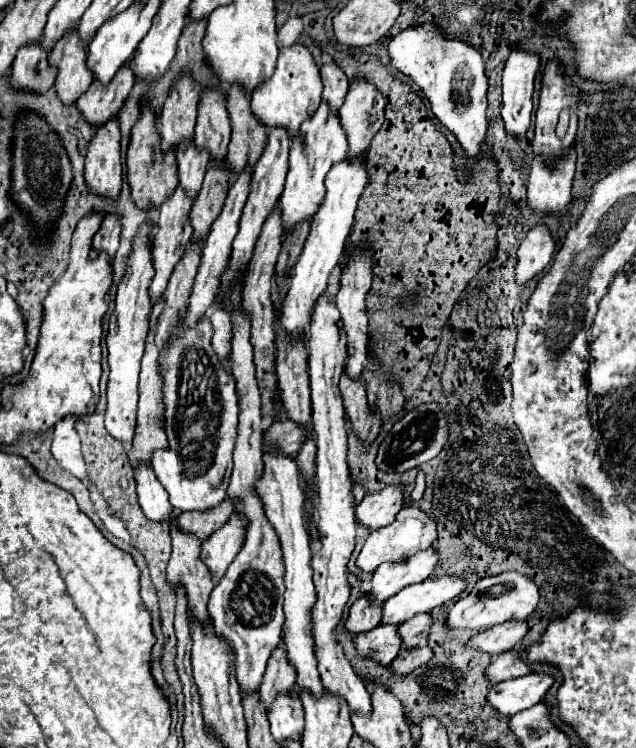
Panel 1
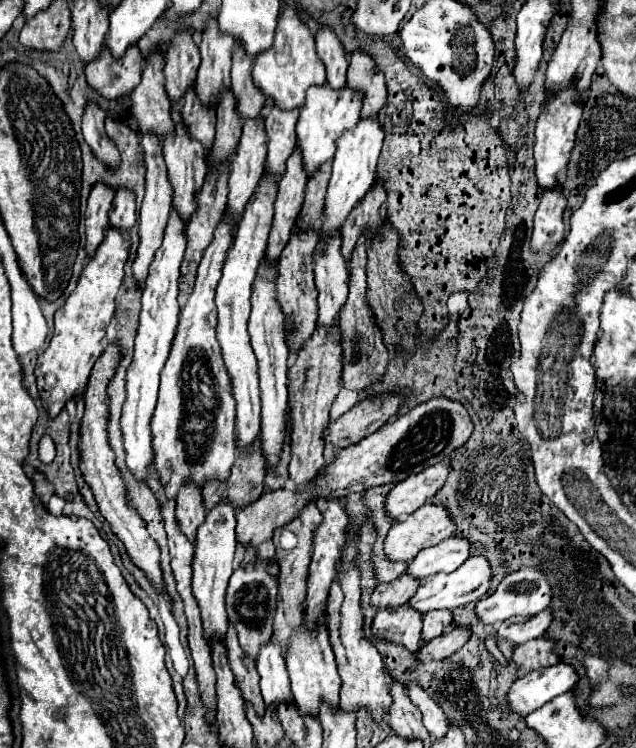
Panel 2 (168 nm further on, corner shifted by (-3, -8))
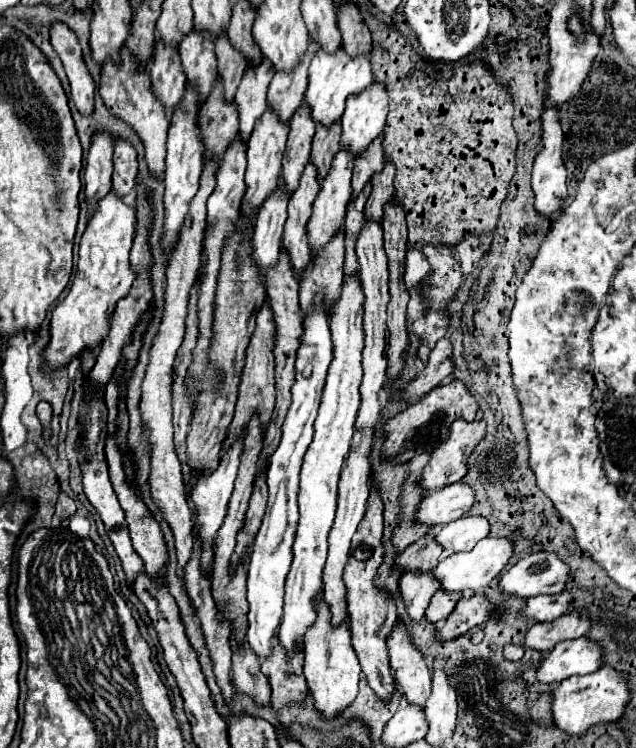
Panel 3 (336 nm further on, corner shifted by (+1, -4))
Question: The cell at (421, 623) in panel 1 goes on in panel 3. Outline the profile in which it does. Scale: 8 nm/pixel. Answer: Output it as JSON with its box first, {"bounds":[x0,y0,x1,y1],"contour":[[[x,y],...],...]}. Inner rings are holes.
{"bounds":[426,589,462,623],"contour":[[[438,589],[438,591],[434,593],[428,609],[426,609],[426,619],[428,619],[430,623],[440,623],[442,619],[446,619],[446,617],[454,611],[454,607],[456,607],[456,603],[458,603],[460,597],[462,597],[460,591]]]}

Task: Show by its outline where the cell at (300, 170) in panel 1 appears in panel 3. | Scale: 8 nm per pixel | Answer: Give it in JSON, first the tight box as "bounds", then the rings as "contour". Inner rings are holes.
{"bounds":[306,47,372,125],"contour":[[[342,47],[334,53],[328,53],[324,49],[320,49],[316,53],[316,57],[312,59],[310,71],[308,71],[308,91],[306,91],[306,103],[312,109],[312,117],[316,123],[322,125],[330,125],[336,119],[342,117],[344,113],[344,105],[348,95],[360,93],[366,85],[372,83],[372,71],[370,71],[370,59],[366,55],[358,55],[358,57],[350,57],[342,51]]]}

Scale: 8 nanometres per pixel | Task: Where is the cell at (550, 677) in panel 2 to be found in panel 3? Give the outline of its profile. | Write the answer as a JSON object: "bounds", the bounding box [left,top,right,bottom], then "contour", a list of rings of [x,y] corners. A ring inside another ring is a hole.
{"bounds":[538,637,604,685],"contour":[[[584,637],[578,639],[566,639],[562,643],[558,643],[550,655],[542,661],[540,669],[538,669],[538,679],[542,683],[552,685],[554,681],[560,683],[570,675],[586,675],[586,673],[594,673],[602,667],[602,653],[604,649]]]}

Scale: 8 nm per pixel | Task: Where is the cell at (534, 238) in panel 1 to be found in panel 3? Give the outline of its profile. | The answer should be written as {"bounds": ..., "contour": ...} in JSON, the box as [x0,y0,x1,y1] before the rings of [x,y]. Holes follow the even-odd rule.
{"bounds":[532,107,568,215],"contour":[[[548,107],[542,111],[540,115],[540,123],[542,123],[542,147],[534,159],[534,169],[532,169],[532,189],[536,193],[536,209],[542,215],[550,215],[556,213],[568,193],[566,193],[566,167],[562,163],[562,131],[560,131],[560,117],[558,117],[558,109]]]}

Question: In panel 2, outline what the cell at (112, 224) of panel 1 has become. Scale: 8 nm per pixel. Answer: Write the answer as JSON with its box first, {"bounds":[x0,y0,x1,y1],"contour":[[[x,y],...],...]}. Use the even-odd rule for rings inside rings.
{"bounds":[110,189,136,229],"contour":[[[120,189],[114,197],[112,209],[110,209],[110,227],[130,229],[136,223],[136,205],[134,205],[134,193]]]}

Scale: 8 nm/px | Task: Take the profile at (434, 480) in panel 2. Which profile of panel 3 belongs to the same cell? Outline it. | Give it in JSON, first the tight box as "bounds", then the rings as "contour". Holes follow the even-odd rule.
{"bounds":[420,419,486,491],"contour":[[[456,419],[450,427],[450,435],[432,453],[428,467],[422,473],[420,485],[426,491],[460,481],[468,473],[468,457],[476,445],[486,437],[486,421],[464,421]]]}

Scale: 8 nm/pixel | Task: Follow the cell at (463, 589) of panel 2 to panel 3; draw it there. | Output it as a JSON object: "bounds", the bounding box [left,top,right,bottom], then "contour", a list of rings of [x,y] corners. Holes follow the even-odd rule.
{"bounds":[434,537,514,593],"contour":[[[484,537],[474,545],[474,549],[446,557],[442,563],[438,563],[434,573],[440,579],[440,585],[444,589],[482,593],[484,587],[508,565],[512,553],[514,553],[514,543],[510,539],[506,539],[506,537]]]}

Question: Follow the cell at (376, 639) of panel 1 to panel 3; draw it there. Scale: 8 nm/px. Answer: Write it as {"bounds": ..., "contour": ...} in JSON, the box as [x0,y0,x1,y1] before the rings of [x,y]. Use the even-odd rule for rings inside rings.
{"bounds":[400,571,440,621],"contour":[[[406,571],[400,579],[400,593],[406,603],[406,611],[414,621],[424,617],[424,611],[432,595],[440,589],[440,581],[434,577],[434,571]]]}

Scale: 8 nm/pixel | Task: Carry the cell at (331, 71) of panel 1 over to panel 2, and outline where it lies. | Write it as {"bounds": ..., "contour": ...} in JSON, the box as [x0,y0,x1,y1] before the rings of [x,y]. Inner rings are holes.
{"bounds":[316,27,348,91],"contour":[[[320,27],[318,35],[316,35],[316,51],[326,67],[328,85],[336,91],[342,89],[346,85],[348,59],[344,55],[344,49],[342,49],[338,37],[328,27]]]}

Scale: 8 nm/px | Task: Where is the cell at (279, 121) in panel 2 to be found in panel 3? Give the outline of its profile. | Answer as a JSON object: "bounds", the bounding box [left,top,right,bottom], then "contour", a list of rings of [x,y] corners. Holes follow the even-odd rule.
{"bounds":[268,41,320,121],"contour":[[[312,41],[306,53],[300,57],[302,61],[298,61],[294,69],[274,73],[274,79],[268,87],[268,103],[284,121],[290,121],[298,105],[302,105],[304,101],[304,93],[308,85],[308,65],[318,49],[320,45]]]}

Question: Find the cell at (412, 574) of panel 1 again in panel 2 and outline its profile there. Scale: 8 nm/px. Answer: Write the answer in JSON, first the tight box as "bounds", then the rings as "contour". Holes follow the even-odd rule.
{"bounds":[406,537,468,579],"contour":[[[448,537],[446,541],[434,545],[434,547],[426,547],[422,549],[406,567],[406,573],[414,579],[428,579],[440,571],[454,571],[458,565],[462,565],[468,557],[468,541],[462,537]]]}

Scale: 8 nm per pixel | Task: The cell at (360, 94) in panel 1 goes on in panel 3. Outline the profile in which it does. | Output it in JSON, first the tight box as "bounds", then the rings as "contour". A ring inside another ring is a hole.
{"bounds":[338,1,372,57],"contour":[[[348,1],[338,7],[338,27],[342,33],[342,49],[346,49],[346,53],[350,53],[352,57],[360,53],[370,55],[370,49],[372,49],[370,31],[362,21],[362,15],[356,3]]]}

